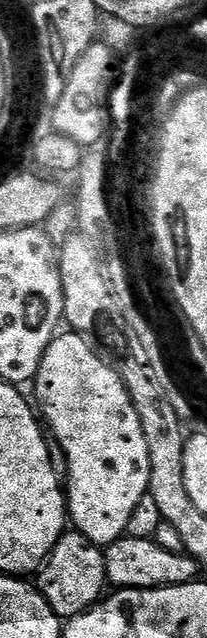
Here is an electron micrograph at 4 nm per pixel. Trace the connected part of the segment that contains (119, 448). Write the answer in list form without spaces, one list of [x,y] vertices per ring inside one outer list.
[[[56,334],[49,349],[45,349],[39,371],[33,380],[33,388],[35,387],[35,395],[39,398],[38,410],[50,434],[68,457],[65,494],[70,522],[74,530],[105,549],[110,543],[127,534],[129,517],[133,517],[137,501],[141,501],[141,497],[150,492],[149,445],[145,441],[145,429],[141,429],[141,417],[137,417],[137,409],[129,397],[127,387],[121,381],[118,370],[112,364],[110,367],[83,340],[86,338],[82,334],[63,334]]]

